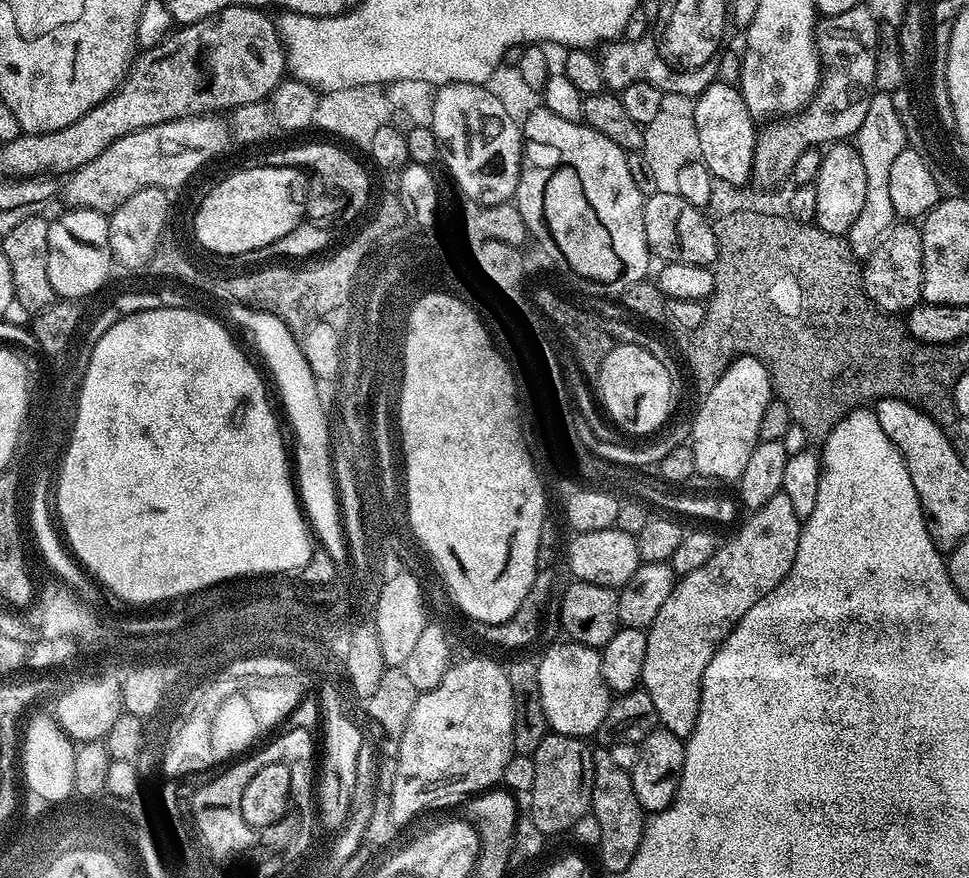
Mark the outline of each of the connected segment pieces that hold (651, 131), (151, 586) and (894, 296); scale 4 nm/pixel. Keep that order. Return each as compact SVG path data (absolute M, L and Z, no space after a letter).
M664 93L662 107L654 122L643 125L644 146L642 157L648 163L648 172L652 175L652 188L662 194L678 194L678 174L682 166L692 160L700 159L700 143L698 142L698 126L694 126L694 110L696 102L693 97Z
M158 308L146 310L145 312L134 313L131 316L125 316L117 321L116 324L110 326L108 330L93 346L95 359L92 360L91 372L88 373L87 384L84 388L83 404L80 408L80 418L77 424L75 440L72 441L71 452L68 452L67 464L64 467L64 479L61 480L60 490L60 506L63 508L64 522L68 527L72 543L80 551L80 556L88 565L94 569L96 580L117 601L123 602L125 605L131 604L152 604L150 606L159 605L162 602L168 602L173 598L173 593L181 593L184 597L199 588L201 585L209 585L210 583L222 583L228 580L235 572L247 572L253 569L265 568L273 574L296 574L302 568L306 567L312 560L312 542L314 544L314 536L310 531L309 525L306 523L305 513L302 511L301 501L298 499L297 489L294 487L294 476L290 471L290 452L284 449L284 436L280 433L280 424L276 421L276 412L272 409L272 404L268 401L268 392L264 389L264 380L256 373L256 368L250 361L244 357L244 352L238 345L232 341L232 336L219 324L218 321L204 310L195 308Z
M896 222L866 257L863 265L864 289L883 312L908 314L924 295L924 259L919 227L912 222Z

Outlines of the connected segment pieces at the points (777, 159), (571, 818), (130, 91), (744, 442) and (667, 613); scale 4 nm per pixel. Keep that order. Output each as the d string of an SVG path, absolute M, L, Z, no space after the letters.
M862 2L843 14L823 17L816 26L816 43L820 50L820 61L823 66L820 89L816 97L802 112L795 116L777 119L769 128L761 127L756 137L756 149L752 159L752 175L756 182L772 184L775 180L786 180L794 170L794 162L802 158L802 154L811 148L831 146L837 142L847 141L855 137L866 118L866 110L870 110L870 98L876 95L876 49L880 46L881 25L874 13Z
M549 731L548 736L542 738L542 746L538 746L534 753L536 774L530 793L530 815L538 829L548 838L552 838L555 832L567 833L583 815L590 812L594 790L594 762L593 749L588 748L588 744L587 739Z
M238 2L232 8L224 8L212 16L194 21L193 24L177 27L160 44L143 49L133 59L119 89L107 96L101 104L82 114L78 122L70 122L70 126L62 126L62 130L53 132L33 136L21 134L14 138L14 142L3 145L5 162L16 171L13 173L24 176L52 172L71 174L77 168L86 166L86 162L94 162L94 158L98 158L98 154L102 154L106 146L118 142L118 138L131 132L183 116L215 114L224 109L237 109L244 104L266 99L286 76L284 41L280 39L277 21L273 17L271 20L268 14L259 8L246 8L243 3Z
M738 356L703 396L700 409L691 417L690 445L696 471L712 480L739 481L746 462L750 462L750 454L762 439L760 427L764 424L768 403L774 400L772 374L758 357Z
M780 491L777 496L770 498L770 502L766 502L766 506L755 509L749 516L752 517L725 544L723 541L717 547L706 566L698 566L698 570L677 579L670 598L666 598L662 610L658 610L658 618L654 618L646 630L648 641L646 662L642 666L642 688L654 702L657 721L681 738L691 736L698 722L700 687L710 658L714 658L720 644L732 633L746 610L750 610L754 602L766 598L766 594L770 594L770 590L774 590L778 582L786 578L798 554L802 520L796 517L796 504L787 496L787 491Z

